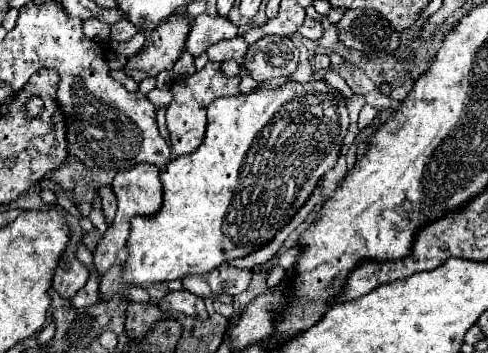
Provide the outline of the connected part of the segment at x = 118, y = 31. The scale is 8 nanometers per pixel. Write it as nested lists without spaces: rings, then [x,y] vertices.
[[[122,19],[122,21],[118,21],[118,23],[112,25],[110,39],[114,39],[114,41],[128,41],[136,33],[138,33],[138,29],[132,23],[128,23],[126,19]]]

